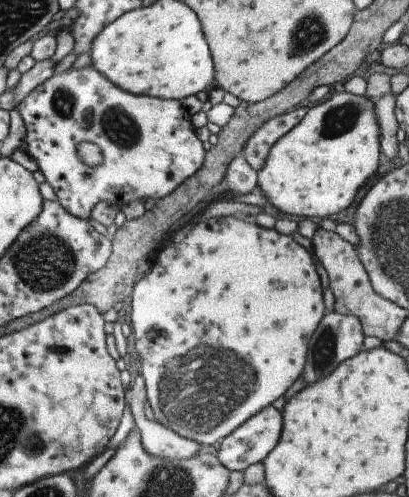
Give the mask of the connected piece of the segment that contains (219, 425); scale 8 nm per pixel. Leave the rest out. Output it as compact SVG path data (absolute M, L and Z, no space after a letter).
M228 216L190 224L179 233L186 237L178 243L164 246L153 265L143 266L144 269L133 286L130 299L132 305L129 315L132 325L129 343L137 351L141 363L139 375L144 383L147 402L154 413L154 420L181 437L199 445L212 446L216 441L220 442L235 431L236 427L252 418L258 411L264 410L264 407L270 406L278 397L283 396L294 381L301 377L307 358L307 344L324 316L323 289L310 253L294 243L290 236L280 235L274 229L264 229L254 223L244 223L240 219Z

